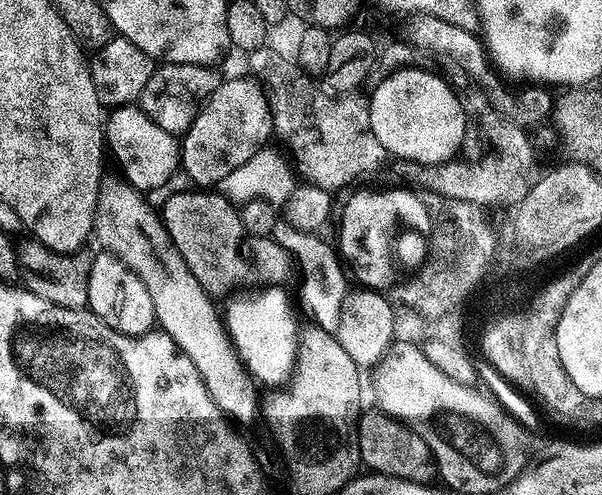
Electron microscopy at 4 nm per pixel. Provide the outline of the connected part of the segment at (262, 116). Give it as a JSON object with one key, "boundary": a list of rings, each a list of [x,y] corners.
{"boundary":[[[248,76],[221,79],[212,97],[202,105],[188,131],[183,133],[180,145],[183,175],[188,175],[196,183],[193,185],[204,190],[218,186],[226,174],[250,162],[250,158],[254,158],[258,149],[265,147],[273,136],[272,105],[263,83]]]}

